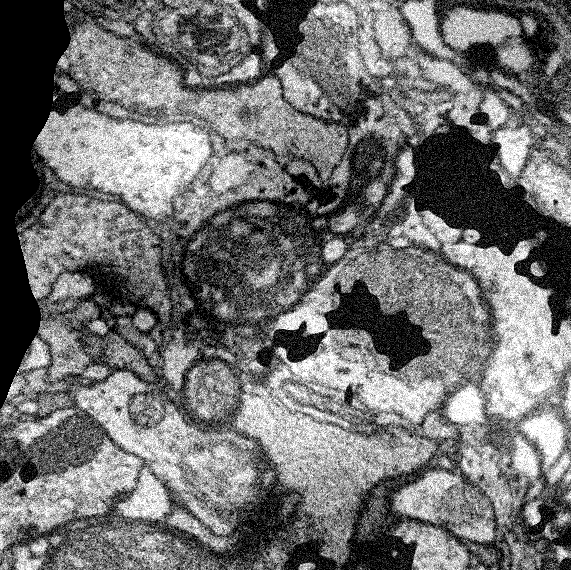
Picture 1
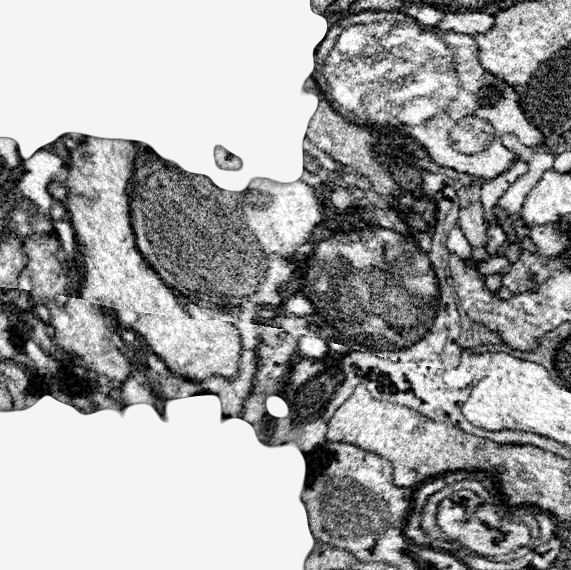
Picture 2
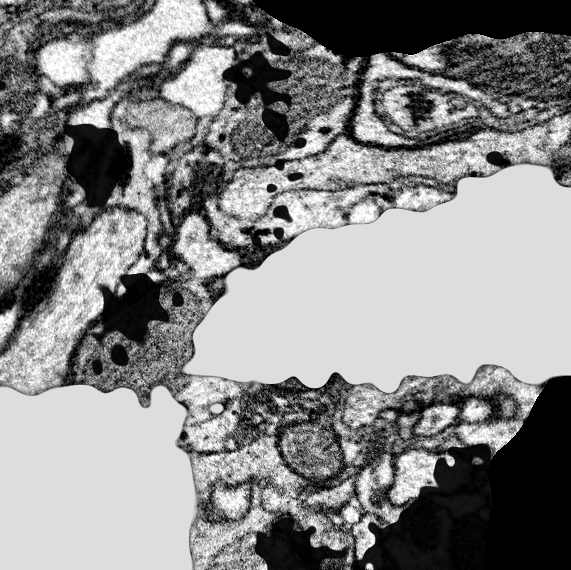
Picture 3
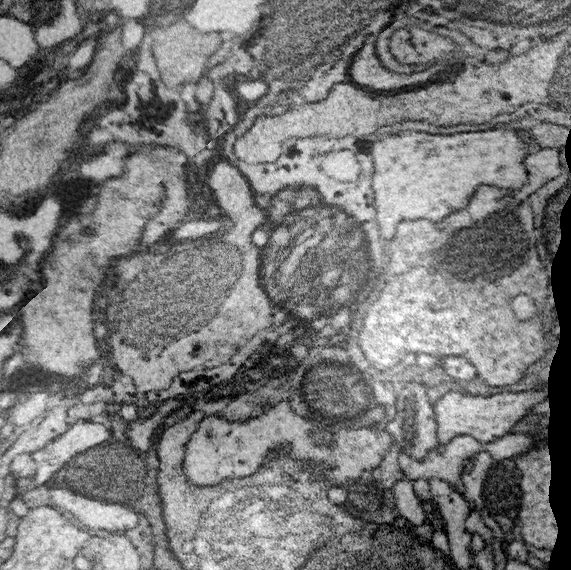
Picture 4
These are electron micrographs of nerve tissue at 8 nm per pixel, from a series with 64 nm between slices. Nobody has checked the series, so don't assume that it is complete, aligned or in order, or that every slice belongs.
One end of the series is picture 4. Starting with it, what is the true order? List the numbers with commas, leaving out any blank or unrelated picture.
4, 3, 1, 2

